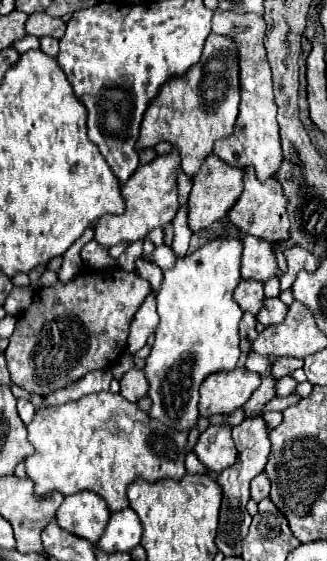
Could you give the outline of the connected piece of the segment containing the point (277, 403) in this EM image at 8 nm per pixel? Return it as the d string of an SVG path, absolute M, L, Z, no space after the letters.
M290 394L290 396L286 396L286 398L272 398L270 402L266 402L264 404L264 408L262 408L262 414L264 412L270 412L270 410L286 410L288 406L292 406L292 404L296 404L300 400L300 396L296 396L296 394Z

